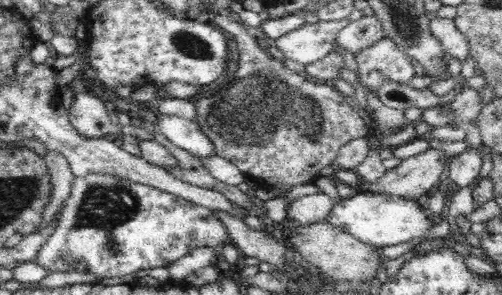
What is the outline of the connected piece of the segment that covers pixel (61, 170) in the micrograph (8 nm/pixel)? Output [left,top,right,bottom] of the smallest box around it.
[36,150,75,232]

